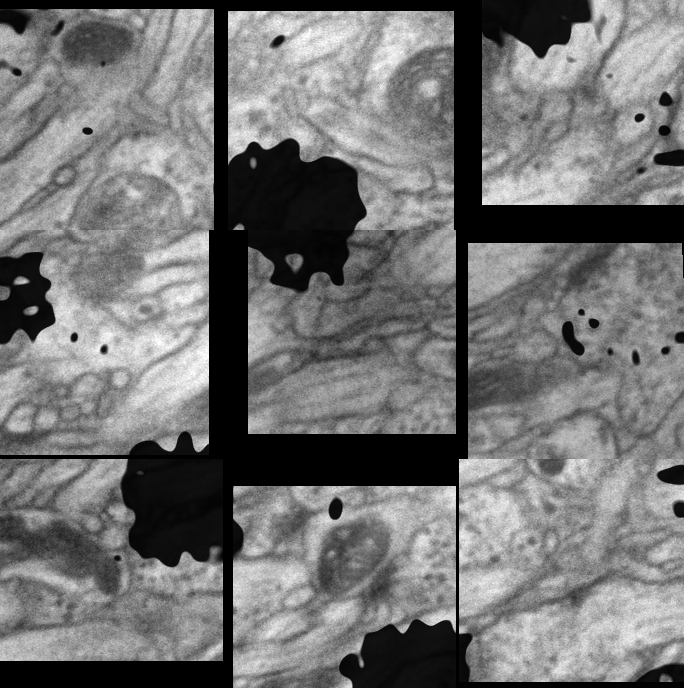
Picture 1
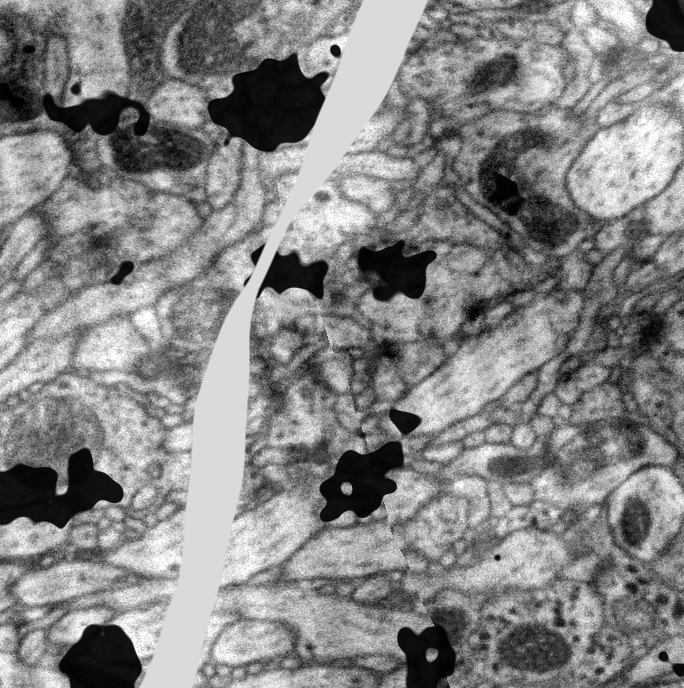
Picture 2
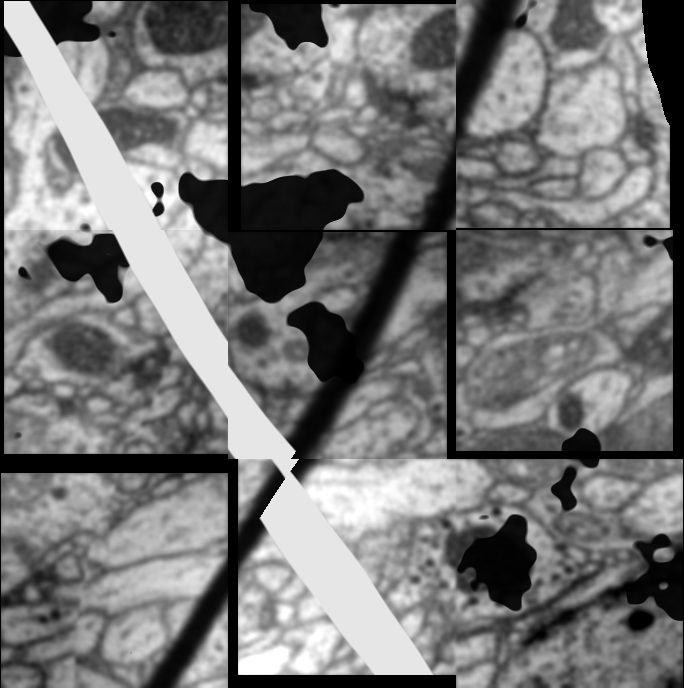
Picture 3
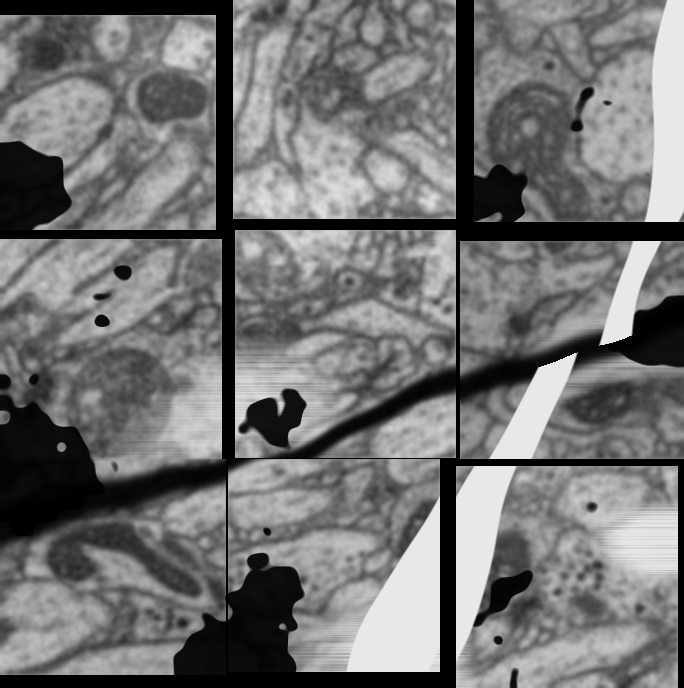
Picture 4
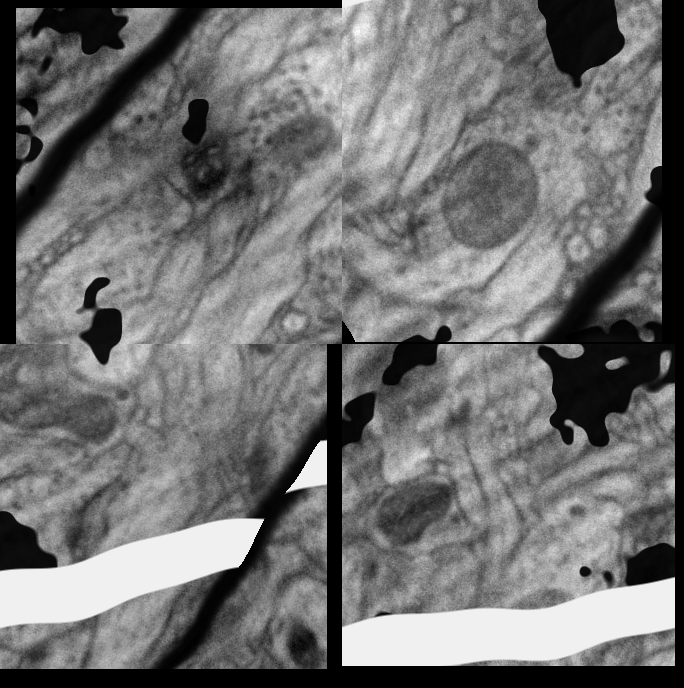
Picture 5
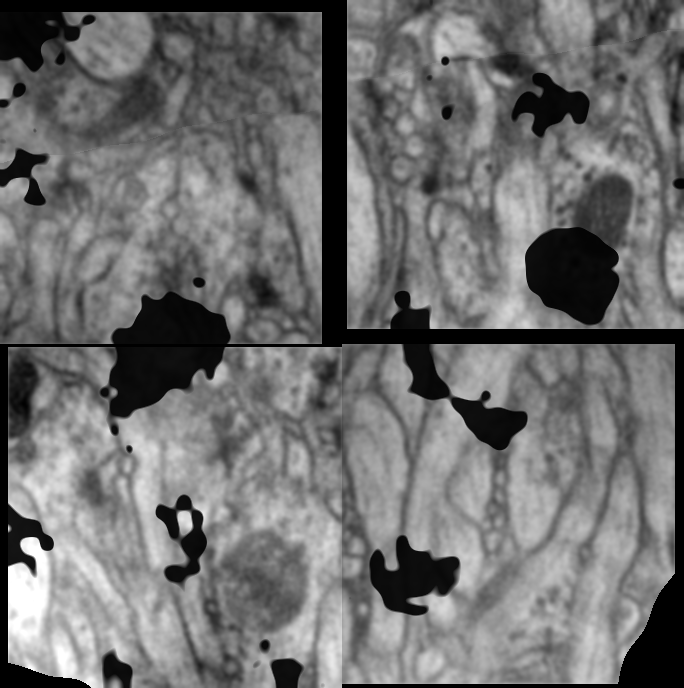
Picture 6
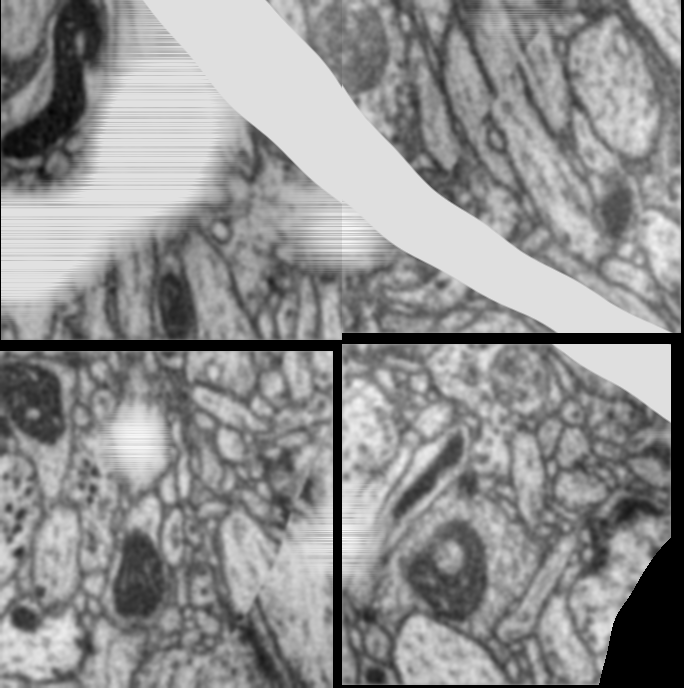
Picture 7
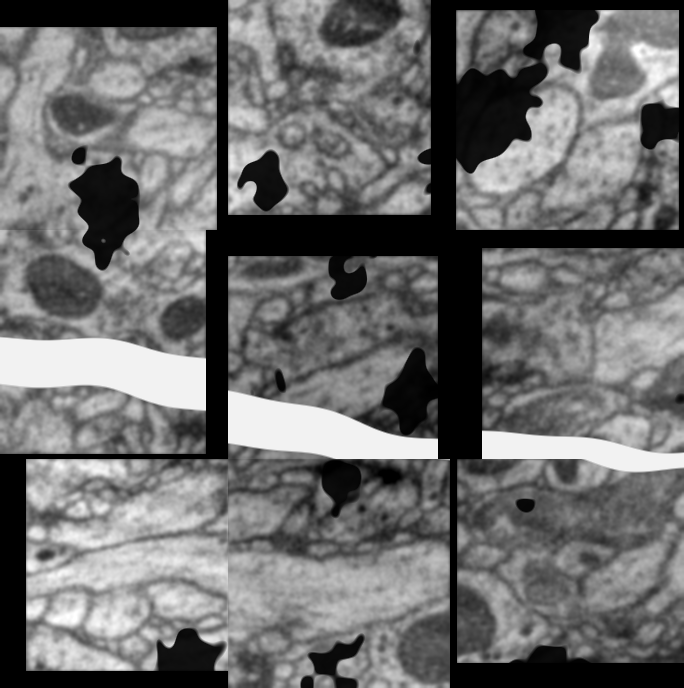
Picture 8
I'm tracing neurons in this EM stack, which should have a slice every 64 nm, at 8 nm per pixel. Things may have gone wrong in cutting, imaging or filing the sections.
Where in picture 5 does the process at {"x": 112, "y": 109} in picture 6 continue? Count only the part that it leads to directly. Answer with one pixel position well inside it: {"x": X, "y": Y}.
{"x": 15, "y": 382}

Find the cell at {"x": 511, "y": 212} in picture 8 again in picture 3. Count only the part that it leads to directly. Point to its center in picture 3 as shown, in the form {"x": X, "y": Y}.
{"x": 521, "y": 155}

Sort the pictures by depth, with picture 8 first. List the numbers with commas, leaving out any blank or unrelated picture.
8, 3, 6, 2, 5, 4, 1, 7

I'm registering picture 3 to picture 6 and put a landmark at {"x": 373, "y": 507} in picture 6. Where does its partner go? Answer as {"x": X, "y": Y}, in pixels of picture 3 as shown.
{"x": 144, "y": 528}

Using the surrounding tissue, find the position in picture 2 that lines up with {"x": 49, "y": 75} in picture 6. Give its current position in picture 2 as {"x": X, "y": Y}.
{"x": 560, "y": 134}

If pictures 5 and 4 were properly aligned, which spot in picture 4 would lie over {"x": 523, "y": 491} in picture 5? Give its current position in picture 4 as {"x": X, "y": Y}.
{"x": 288, "y": 118}

